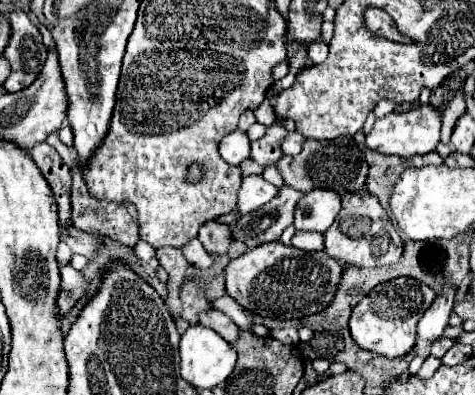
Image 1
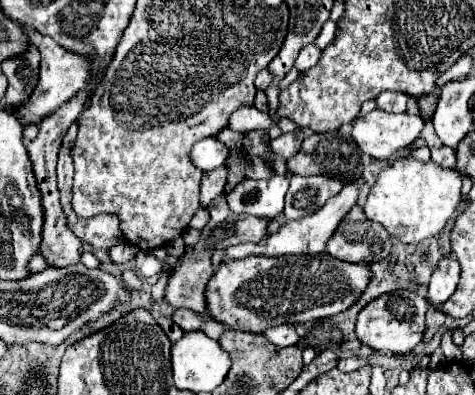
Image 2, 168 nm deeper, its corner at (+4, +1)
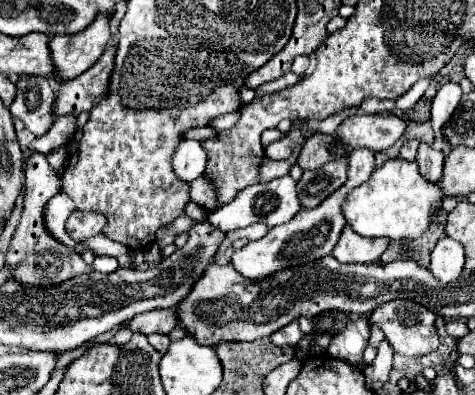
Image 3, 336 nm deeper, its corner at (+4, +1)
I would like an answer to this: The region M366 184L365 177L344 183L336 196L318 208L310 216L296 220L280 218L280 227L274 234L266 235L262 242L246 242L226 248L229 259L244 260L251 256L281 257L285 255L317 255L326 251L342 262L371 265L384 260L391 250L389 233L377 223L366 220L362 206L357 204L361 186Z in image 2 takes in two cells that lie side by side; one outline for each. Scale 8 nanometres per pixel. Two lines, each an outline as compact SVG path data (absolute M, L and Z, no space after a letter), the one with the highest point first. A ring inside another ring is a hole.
M357 177L356 180L344 183L343 188L341 188L341 191L336 196L330 198L324 206L318 208L317 212L313 212L310 216L304 216L304 218L296 220L280 218L279 230L274 232L274 234L266 235L266 238L262 242L246 242L226 248L229 259L244 260L251 256L281 257L285 255L321 254L321 252L326 251L327 243L329 239L332 239L341 220L345 218L345 215L353 207L358 205L357 197L359 196L361 186L364 184L366 184L365 177Z
M356 205L341 220L327 243L326 252L342 262L371 265L389 255L391 244L389 233L366 220L362 206Z

